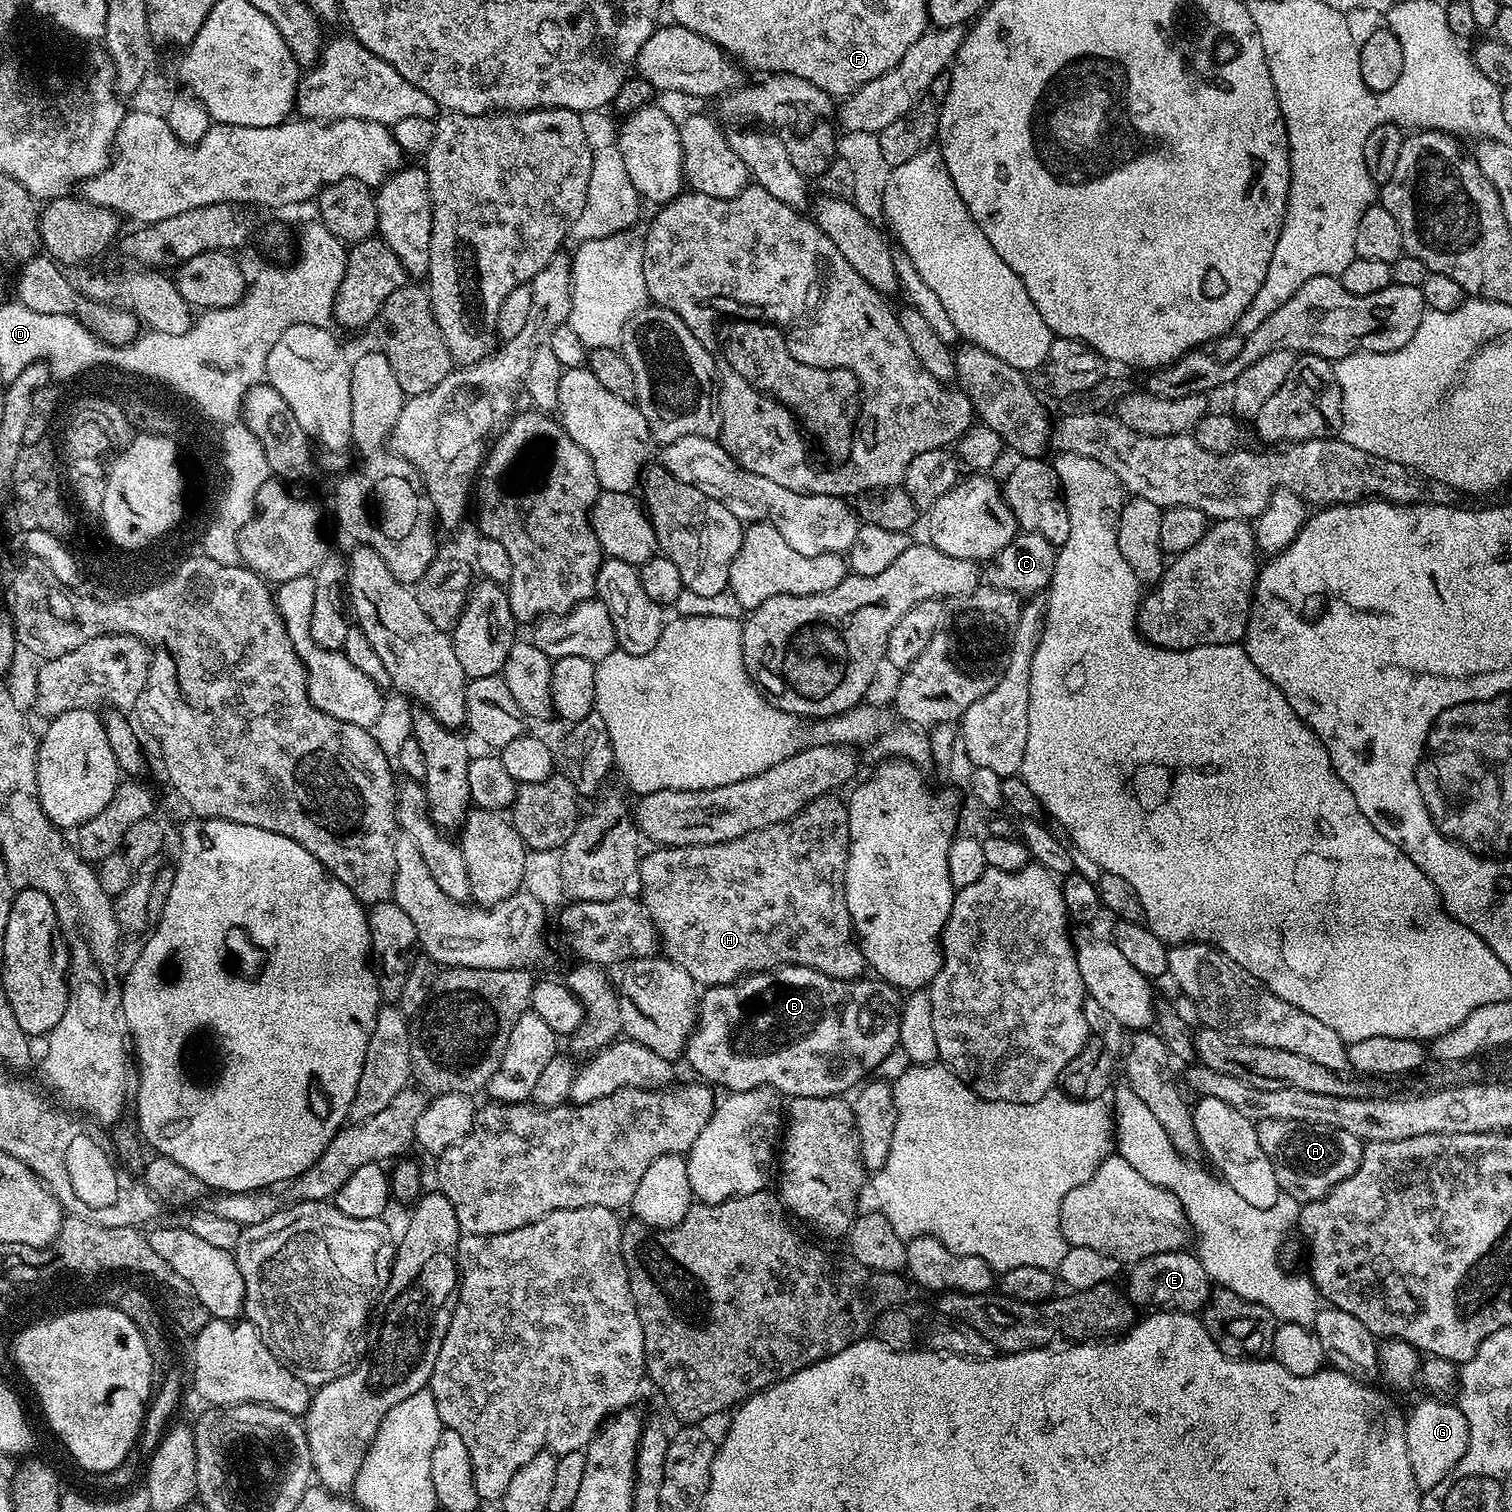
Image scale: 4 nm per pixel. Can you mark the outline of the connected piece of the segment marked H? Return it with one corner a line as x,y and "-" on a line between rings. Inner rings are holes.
829,794
827,796
820,796
816,800
812,800
806,805
799,814
792,820
787,820
785,824
775,824
769,828
763,828
757,832
751,832
750,834
742,834
738,838
734,838
730,842
718,842
717,844
707,844
706,846
694,846
693,848
666,848
663,846
657,847
656,852
652,852
643,857
638,865
638,884
640,880
640,892
642,897
642,903
644,910
652,920
652,927
656,930
658,937
659,947
662,949
663,955
667,959
672,960
678,966
682,966
682,970
686,970
686,974
690,974
690,978
696,980
697,985
704,988
713,988
719,984
732,984
735,980
741,980
743,976
749,975
754,972
766,972
769,970
775,970
778,968
785,968
788,964
794,966
802,966
803,968
813,968
818,970
822,974
826,974
830,978
835,980
858,980
865,975
866,961
864,958
864,952
860,949
860,941
856,938
856,930
852,927
852,919
850,918
850,910
846,906
846,894
844,893
844,875
846,874
846,866
848,865
848,847
850,846
850,822
848,821
848,806
843,799
839,800
839,795

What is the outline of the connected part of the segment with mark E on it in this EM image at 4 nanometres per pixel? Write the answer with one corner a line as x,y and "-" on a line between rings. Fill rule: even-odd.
1188,1250
1163,1252
1137,1260
1129,1267
1128,1299
1137,1307
1150,1306
1189,1314
1201,1311
1211,1301
1212,1281
1195,1253

